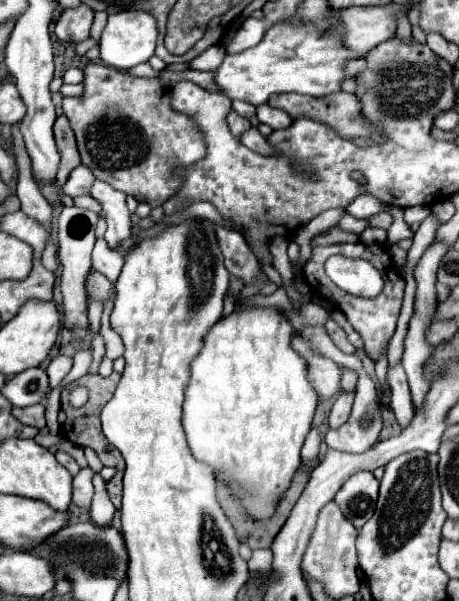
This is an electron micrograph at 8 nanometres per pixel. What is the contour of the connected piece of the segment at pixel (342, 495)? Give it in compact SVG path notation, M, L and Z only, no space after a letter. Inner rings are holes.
M361 471L345 481L345 485L335 495L335 503L341 507L343 515L357 529L361 529L373 517L377 493L379 481L373 477L373 473Z

